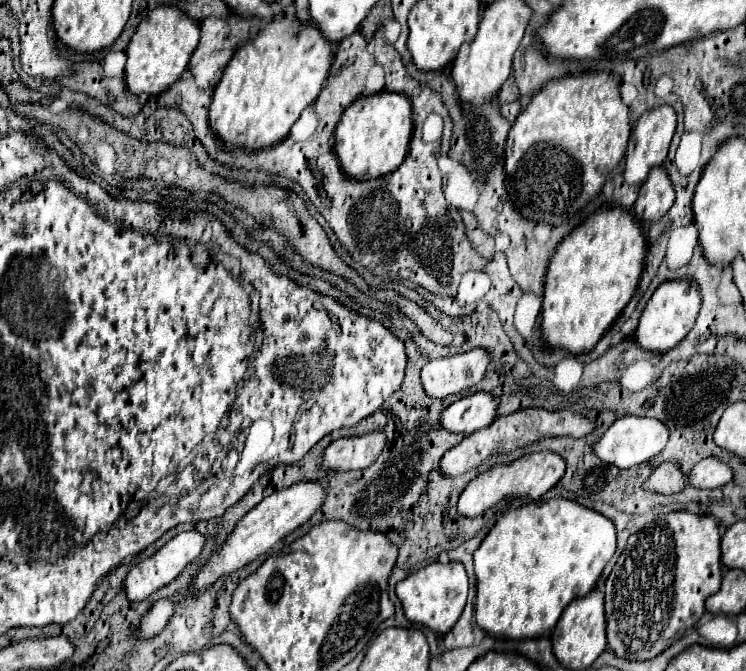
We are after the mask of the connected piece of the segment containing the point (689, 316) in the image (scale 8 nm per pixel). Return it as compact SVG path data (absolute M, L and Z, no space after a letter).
M670 280L664 282L656 288L656 292L652 294L652 298L648 300L638 328L634 332L636 342L650 352L668 352L670 348L674 348L694 326L694 320L698 316L700 310L700 292L698 292L698 284L694 280Z

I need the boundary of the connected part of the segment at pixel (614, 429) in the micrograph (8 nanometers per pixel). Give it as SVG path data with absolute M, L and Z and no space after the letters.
M628 414L628 416L616 418L614 424L600 436L600 440L592 444L592 448L604 462L614 464L618 468L630 468L652 460L658 452L662 452L666 442L668 442L668 428L660 420Z

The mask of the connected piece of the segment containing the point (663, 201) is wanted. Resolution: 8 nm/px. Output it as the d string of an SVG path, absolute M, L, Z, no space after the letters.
M664 166L652 168L648 180L640 186L638 200L634 204L634 216L648 224L660 220L674 204L674 188Z

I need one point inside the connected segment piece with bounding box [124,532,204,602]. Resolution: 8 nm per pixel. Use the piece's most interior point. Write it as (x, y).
(161, 568)

